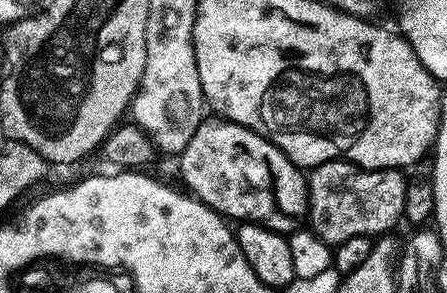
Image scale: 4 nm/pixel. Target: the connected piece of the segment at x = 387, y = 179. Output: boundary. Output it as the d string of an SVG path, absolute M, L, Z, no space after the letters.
M337 160L311 167L308 179L308 216L311 230L324 242L339 244L354 236L384 236L396 221L403 219L408 179L399 169L363 170L352 162Z

